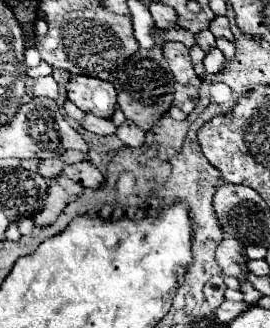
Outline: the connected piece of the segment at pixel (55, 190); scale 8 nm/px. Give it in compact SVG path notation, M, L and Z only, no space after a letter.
M53 177L53 181L49 181L49 195L45 199L45 207L39 215L35 215L35 225L43 227L49 225L57 219L57 215L63 211L63 207L73 201L79 193L81 193L81 185L77 185L75 181L69 181L69 177Z

